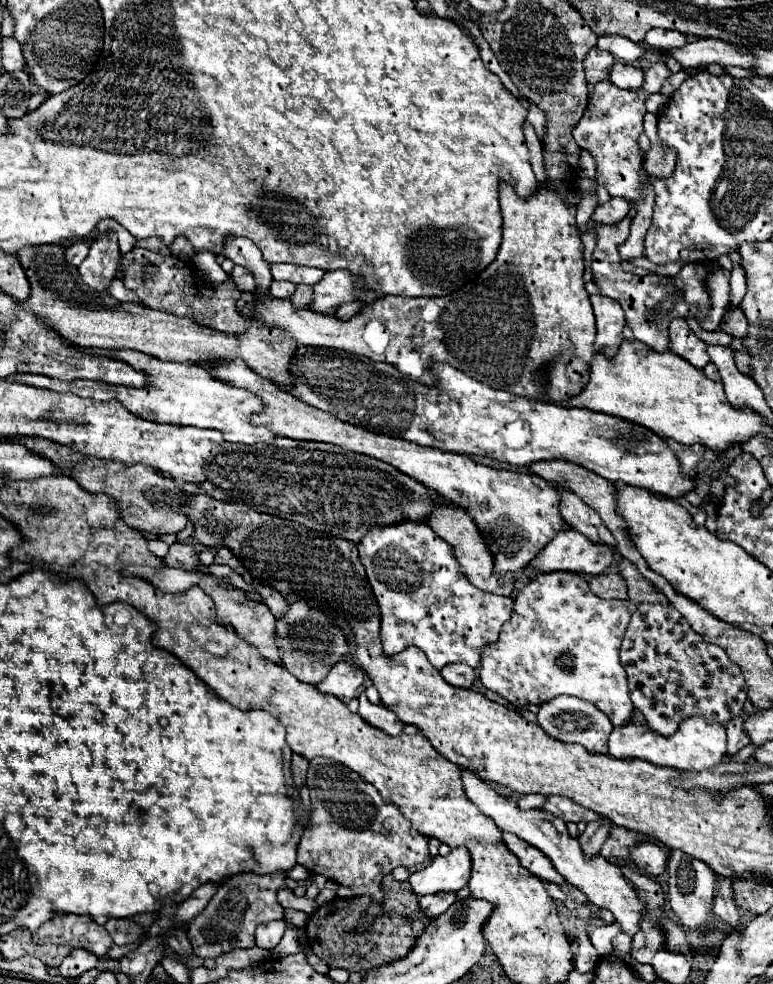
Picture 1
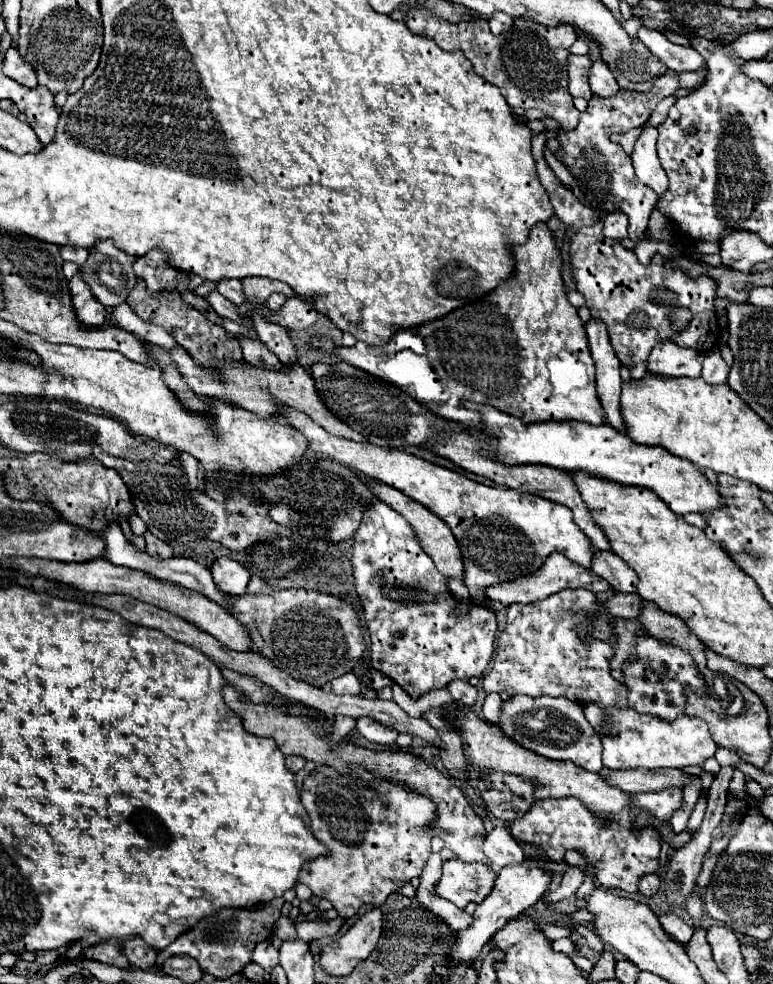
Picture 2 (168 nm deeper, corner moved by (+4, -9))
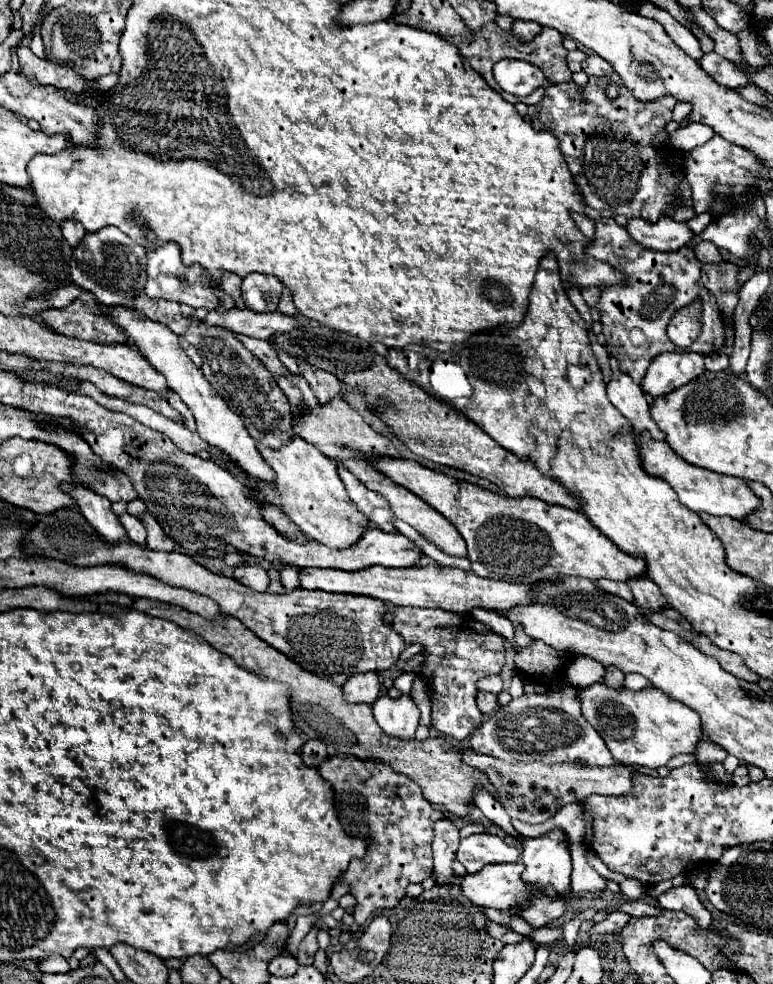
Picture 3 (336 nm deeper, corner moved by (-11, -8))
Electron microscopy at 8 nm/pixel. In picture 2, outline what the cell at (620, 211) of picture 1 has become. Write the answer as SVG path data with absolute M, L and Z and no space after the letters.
M622 212L608 213L604 219L604 235L621 240L628 235L628 218Z

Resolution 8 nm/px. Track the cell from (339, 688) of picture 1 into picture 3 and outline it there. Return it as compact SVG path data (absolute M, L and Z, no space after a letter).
M375 672L363 674L363 676L351 676L351 680L343 684L343 696L347 702L373 704L379 698L379 690L381 690L381 684Z

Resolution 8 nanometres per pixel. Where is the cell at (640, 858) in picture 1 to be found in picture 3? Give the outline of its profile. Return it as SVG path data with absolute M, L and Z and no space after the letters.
M687 884L663 892L657 898L657 902L659 902L659 908L663 908L663 910L683 910L685 914L693 916L699 922L699 926L703 926L703 928L711 926L709 910L701 904L701 900L697 898L697 892Z

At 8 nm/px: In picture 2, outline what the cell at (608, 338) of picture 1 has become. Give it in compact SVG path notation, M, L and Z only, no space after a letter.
M590 319L586 323L586 333L590 353L596 363L596 387L600 403L606 411L606 421L618 431L624 431L624 423L620 419L620 361L612 349L612 343L608 341L608 327L604 327L602 321Z

